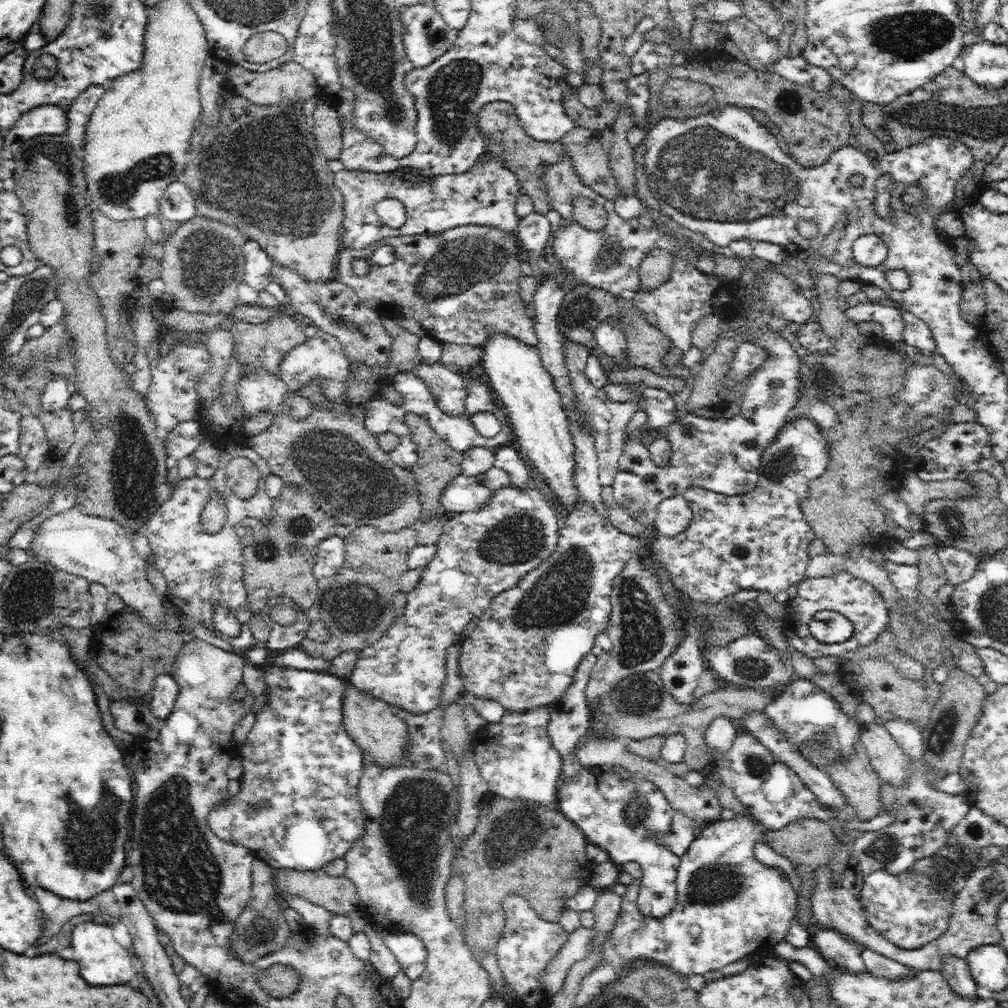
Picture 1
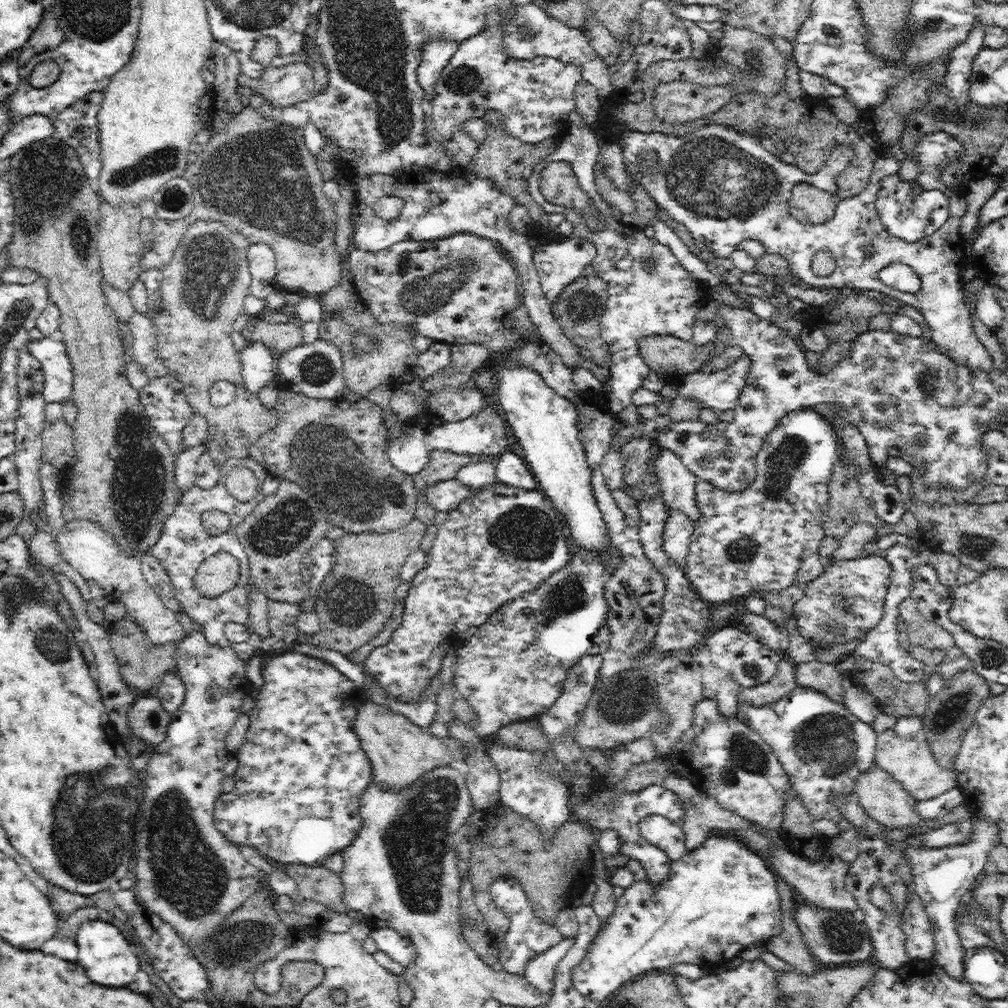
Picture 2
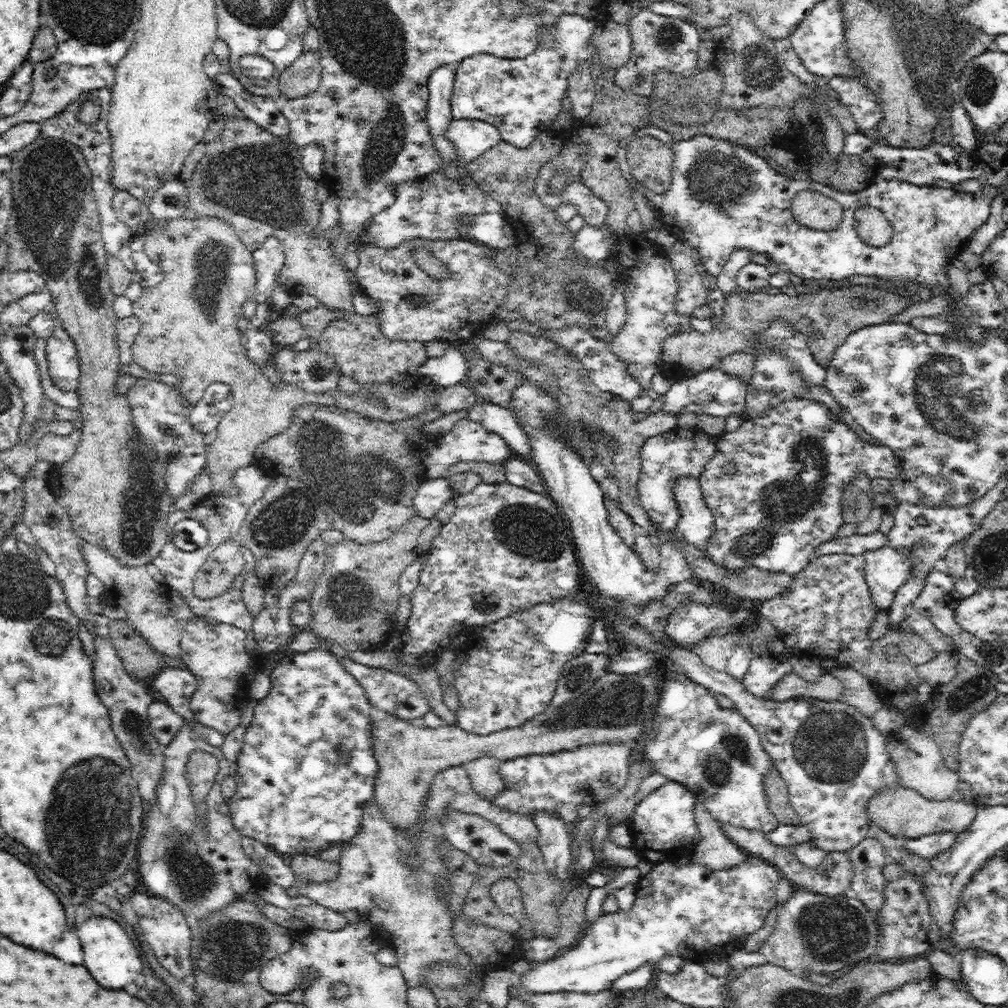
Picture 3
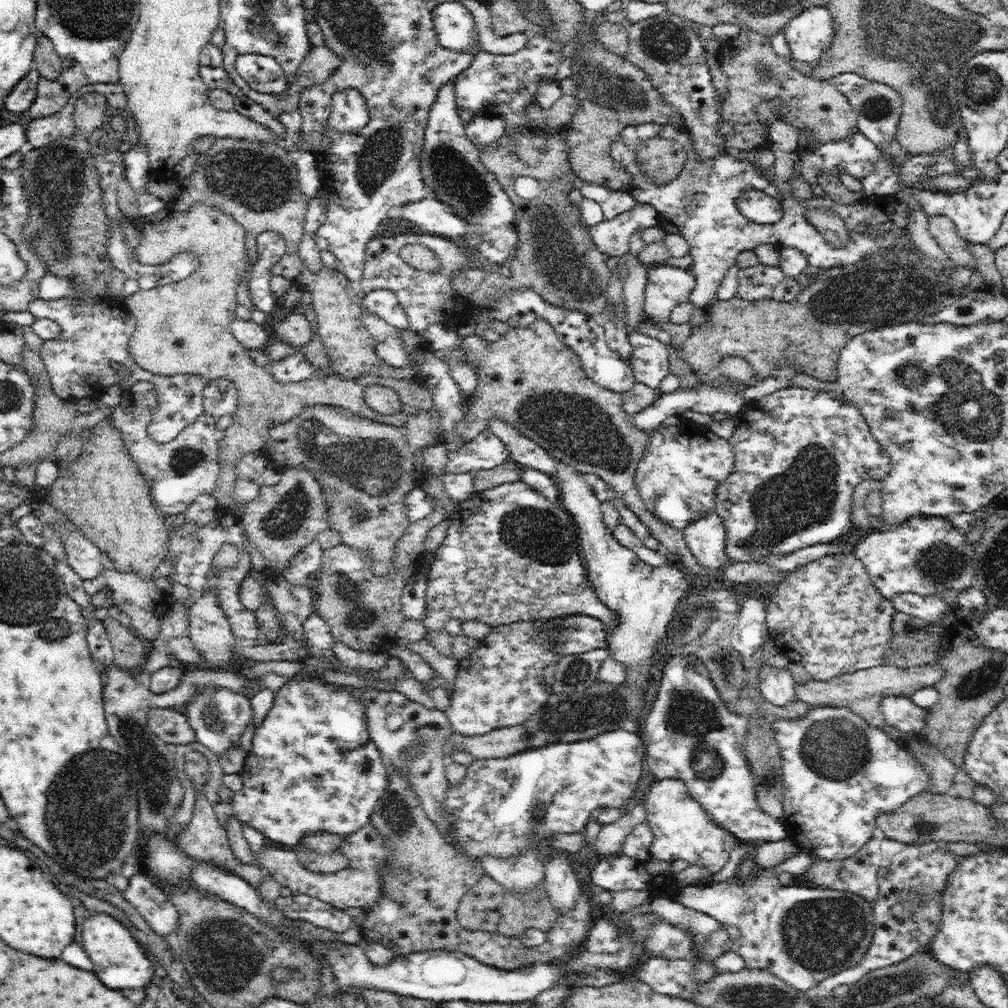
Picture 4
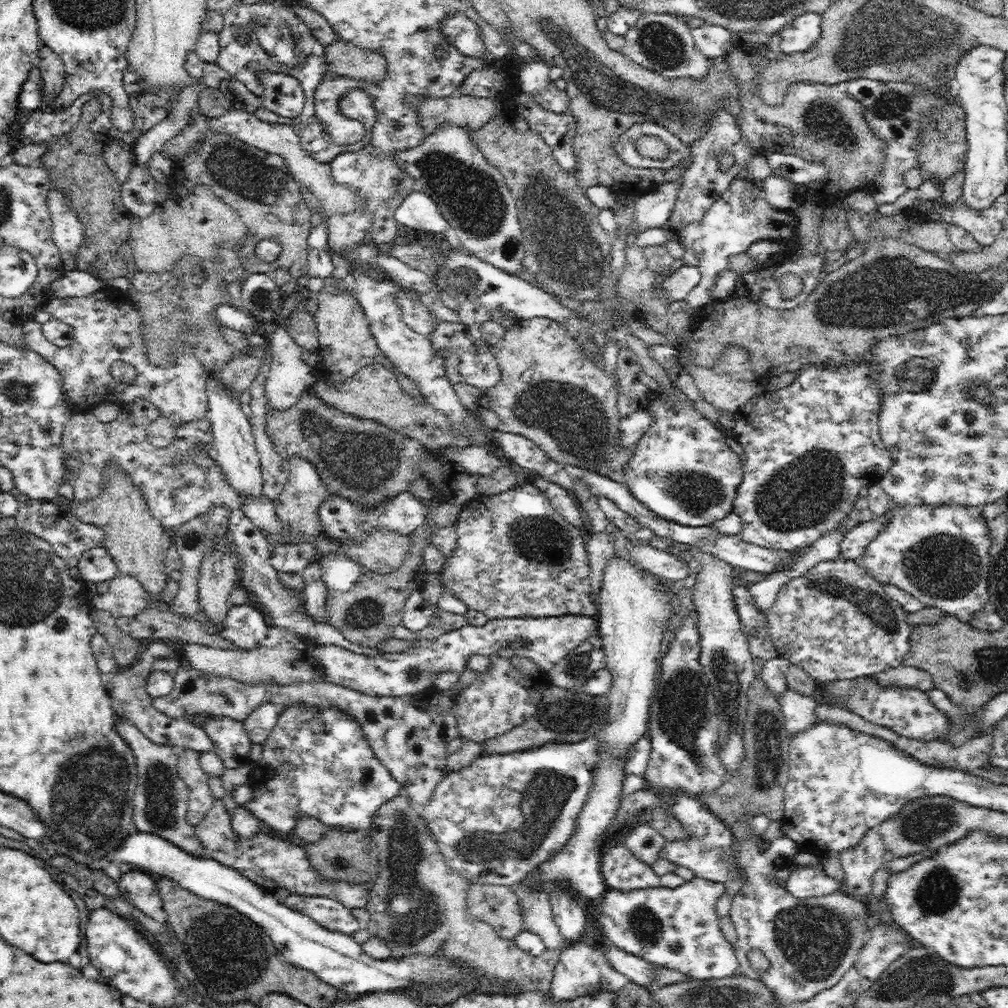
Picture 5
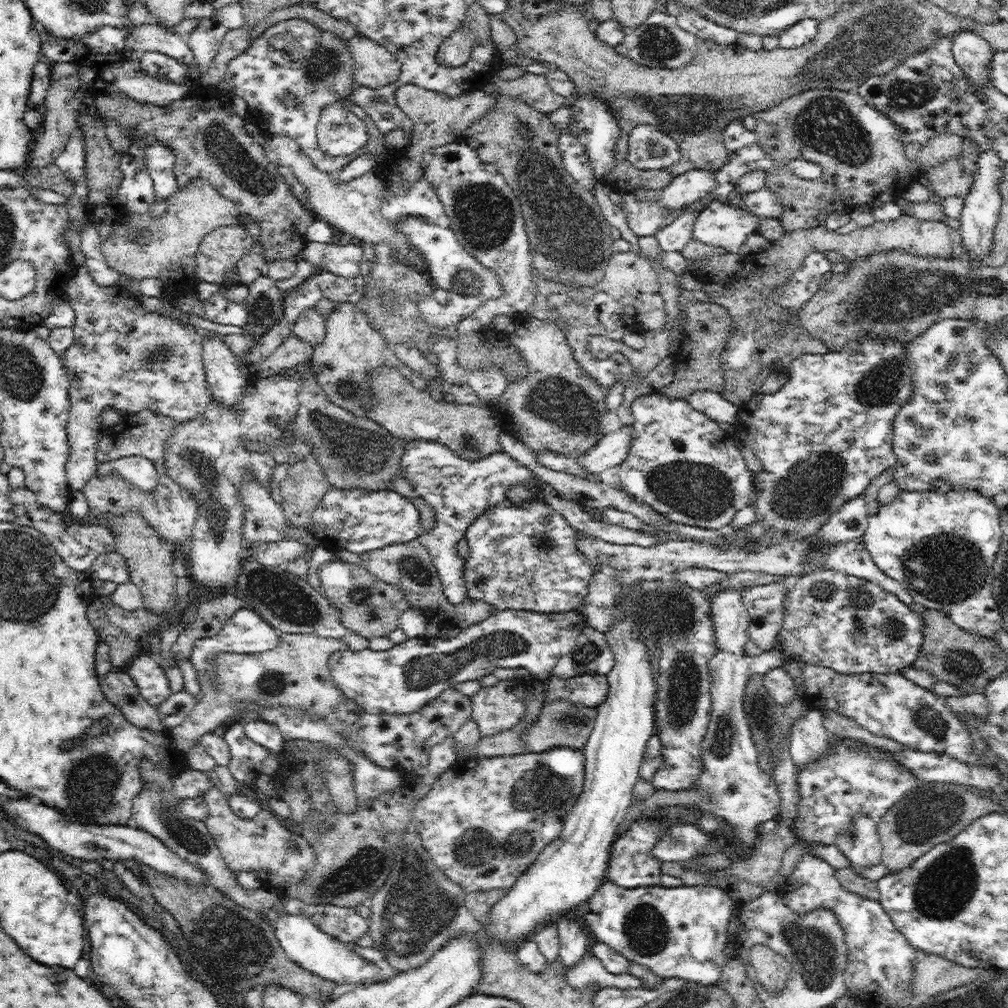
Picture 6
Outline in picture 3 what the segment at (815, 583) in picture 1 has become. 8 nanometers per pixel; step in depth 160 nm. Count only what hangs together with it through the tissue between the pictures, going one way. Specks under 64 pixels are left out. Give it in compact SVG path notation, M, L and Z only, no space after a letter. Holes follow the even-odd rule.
M886 544L863 553L864 577L878 610L892 606L894 594L912 576L912 557L906 549L894 549Z

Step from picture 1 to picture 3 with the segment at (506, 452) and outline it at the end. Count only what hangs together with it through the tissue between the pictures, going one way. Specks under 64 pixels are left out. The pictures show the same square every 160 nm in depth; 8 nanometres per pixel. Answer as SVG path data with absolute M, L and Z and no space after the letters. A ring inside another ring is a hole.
M511 455L503 462L504 473L509 484L529 489L538 494L547 494L539 471L527 460Z

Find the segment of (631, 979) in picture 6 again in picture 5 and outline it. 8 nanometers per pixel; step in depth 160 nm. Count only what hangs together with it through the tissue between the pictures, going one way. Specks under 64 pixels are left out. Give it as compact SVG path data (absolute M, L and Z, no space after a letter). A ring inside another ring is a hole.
M578 941L566 946L559 954L559 962L556 963L551 980L550 993L556 1001L574 1000L600 991L616 993L630 981L627 976L613 969L612 965L608 963L602 948L594 948Z

